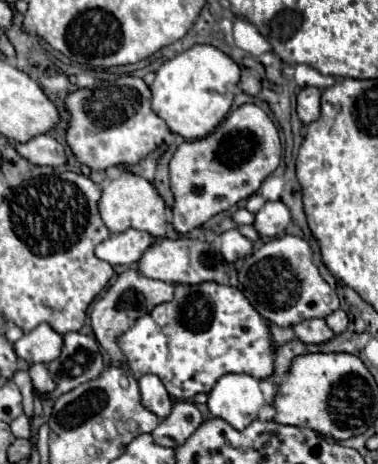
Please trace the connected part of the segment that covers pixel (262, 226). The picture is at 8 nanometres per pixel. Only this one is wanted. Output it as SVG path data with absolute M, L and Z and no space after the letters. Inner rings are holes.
M267 201L263 209L255 215L253 227L263 237L275 237L281 235L289 223L291 223L291 213L287 205L283 201L275 201L275 203Z

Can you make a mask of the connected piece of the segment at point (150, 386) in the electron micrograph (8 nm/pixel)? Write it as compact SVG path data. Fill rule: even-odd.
M143 375L139 379L139 387L141 387L143 405L147 405L147 409L151 409L157 417L165 419L173 409L173 401L161 379L157 375Z

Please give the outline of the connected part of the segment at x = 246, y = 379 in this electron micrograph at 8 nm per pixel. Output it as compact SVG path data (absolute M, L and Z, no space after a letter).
M245 373L229 375L223 375L217 383L215 383L215 389L209 393L209 411L215 415L215 417L221 417L225 419L231 427L235 429L245 429L251 421L257 419L259 415L259 409L264 405L272 405L276 395L276 388L274 384L267 379L255 379L251 375Z

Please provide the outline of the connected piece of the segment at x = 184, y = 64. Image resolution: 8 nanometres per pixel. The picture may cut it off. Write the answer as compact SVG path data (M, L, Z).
M193 45L191 49L165 61L151 85L153 111L169 129L185 139L199 139L211 133L229 113L235 87L239 83L239 65L213 45Z

